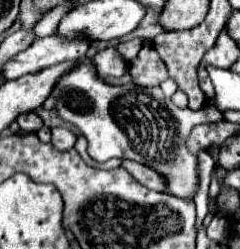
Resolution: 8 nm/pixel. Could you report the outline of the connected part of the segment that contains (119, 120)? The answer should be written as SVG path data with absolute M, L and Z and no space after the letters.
M90 60L80 62L70 74L62 76L52 90L52 96L56 98L58 114L86 136L88 154L94 162L106 162L110 158L134 160L162 174L166 182L164 194L186 200L192 200L196 196L198 160L196 154L188 150L186 140L196 124L222 120L222 112L216 106L206 104L198 110L178 108L170 98L162 94L158 86L110 86L98 78Z

